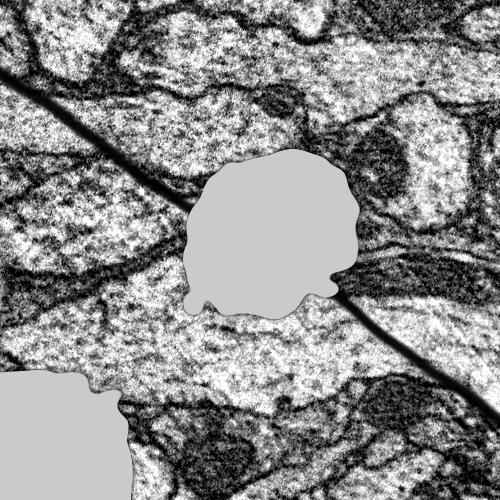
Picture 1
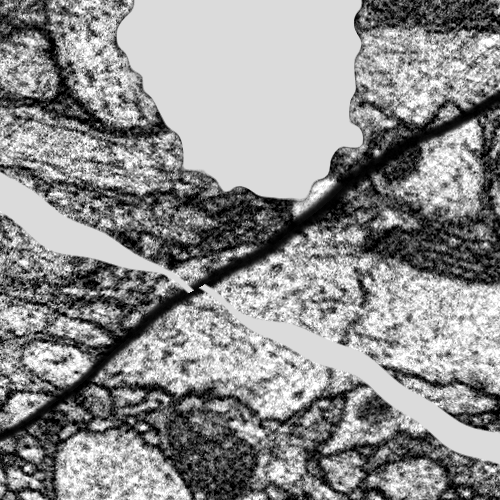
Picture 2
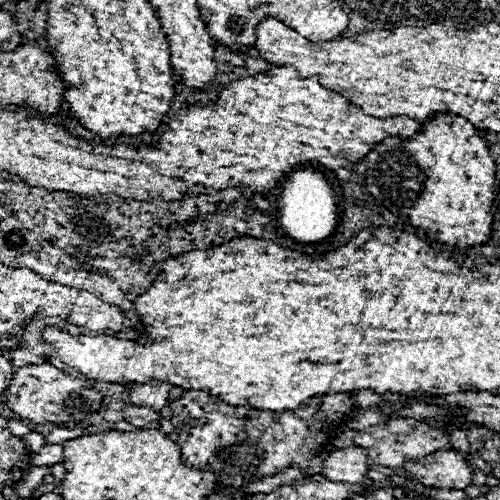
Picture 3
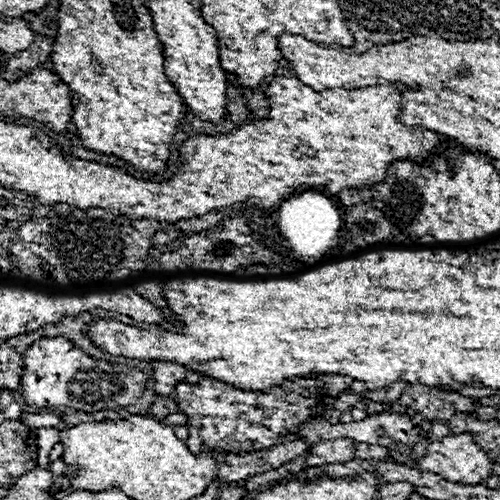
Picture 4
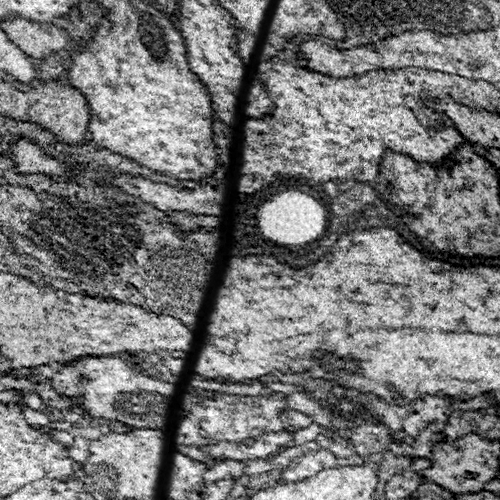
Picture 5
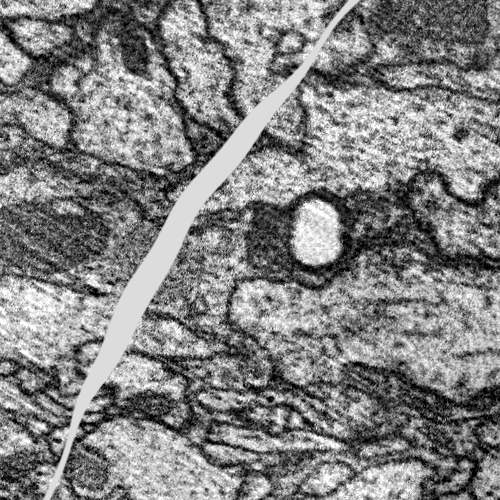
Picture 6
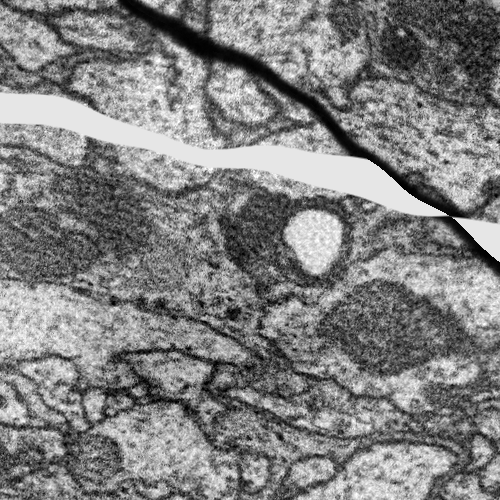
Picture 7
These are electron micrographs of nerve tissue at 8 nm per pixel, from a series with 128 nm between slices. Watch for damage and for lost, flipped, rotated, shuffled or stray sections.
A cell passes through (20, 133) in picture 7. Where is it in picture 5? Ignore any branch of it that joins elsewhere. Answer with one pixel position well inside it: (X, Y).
(55, 107)

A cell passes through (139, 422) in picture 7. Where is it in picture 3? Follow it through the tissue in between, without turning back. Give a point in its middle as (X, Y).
(143, 472)

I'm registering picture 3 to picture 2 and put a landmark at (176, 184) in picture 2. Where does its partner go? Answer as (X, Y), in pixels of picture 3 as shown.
(165, 178)

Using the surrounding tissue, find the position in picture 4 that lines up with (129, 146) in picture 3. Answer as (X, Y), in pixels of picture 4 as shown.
(130, 156)

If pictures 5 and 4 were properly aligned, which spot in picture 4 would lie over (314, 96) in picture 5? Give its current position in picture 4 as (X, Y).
(330, 110)

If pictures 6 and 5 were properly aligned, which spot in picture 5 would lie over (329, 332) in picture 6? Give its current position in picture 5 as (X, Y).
(305, 324)

